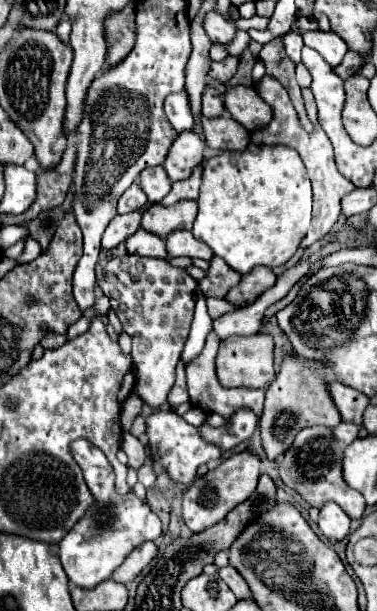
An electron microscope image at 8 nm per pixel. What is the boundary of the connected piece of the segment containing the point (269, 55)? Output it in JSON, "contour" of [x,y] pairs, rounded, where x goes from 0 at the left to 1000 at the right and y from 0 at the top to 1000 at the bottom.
{"contour":[[[740,62],[719,65],[714,72],[698,75],[692,88],[687,88],[687,98],[703,105],[703,118],[708,124],[724,124],[735,128],[751,144],[767,151],[767,160],[788,180],[788,190],[793,190],[793,200],[804,206],[809,216],[830,216],[830,203],[820,200],[814,193],[814,183],[804,177],[804,160],[798,160],[798,144],[782,131],[782,101],[772,101],[772,95],[756,88],[756,79],[751,79],[751,69]]]}

